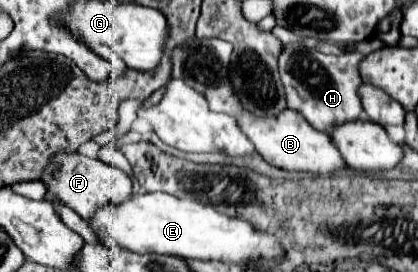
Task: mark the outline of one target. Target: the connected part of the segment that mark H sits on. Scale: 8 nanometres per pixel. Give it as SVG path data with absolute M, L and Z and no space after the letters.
M301 41L283 45L283 51L279 55L279 75L287 91L287 107L303 113L303 117L319 131L329 131L333 125L359 119L363 107L357 91L361 83L359 63L363 57L363 53L347 53L339 57L325 55Z

